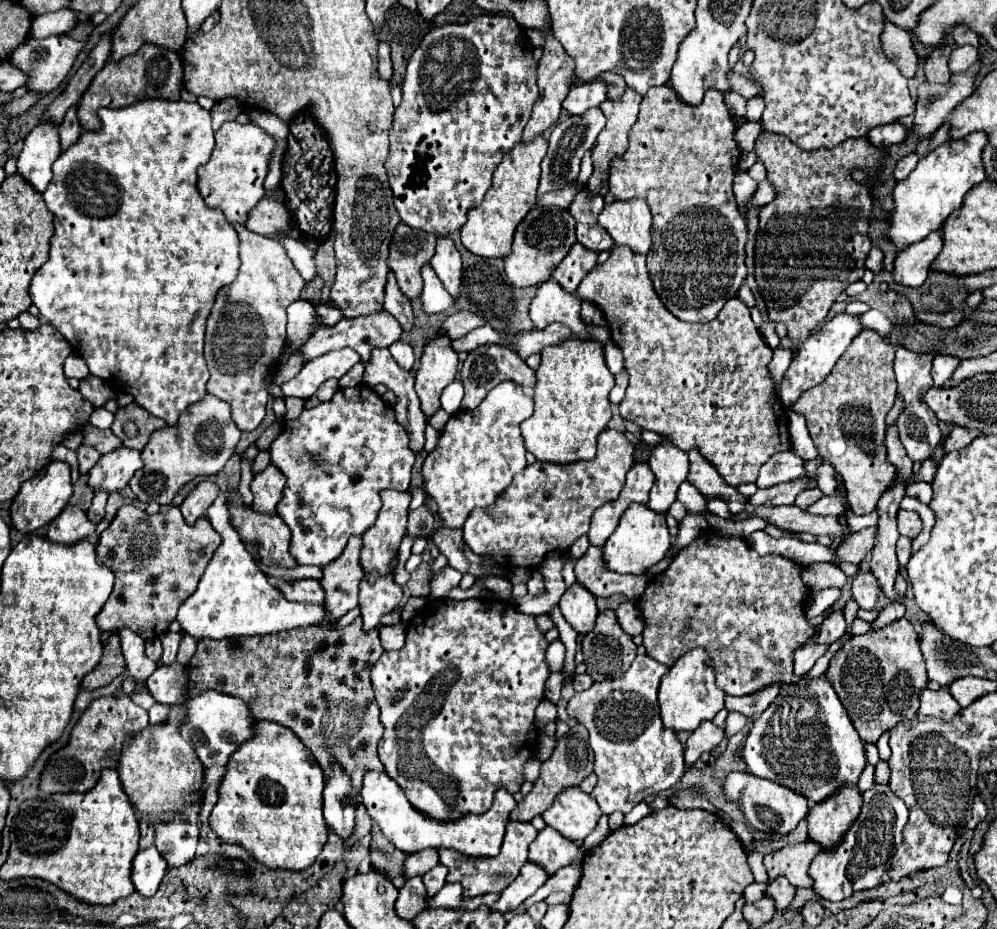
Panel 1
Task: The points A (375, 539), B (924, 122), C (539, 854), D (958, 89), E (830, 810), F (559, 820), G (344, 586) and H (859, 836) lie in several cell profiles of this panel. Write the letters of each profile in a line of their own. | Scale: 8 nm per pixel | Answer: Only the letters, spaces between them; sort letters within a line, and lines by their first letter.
A
B D
C
E
F
G
H

